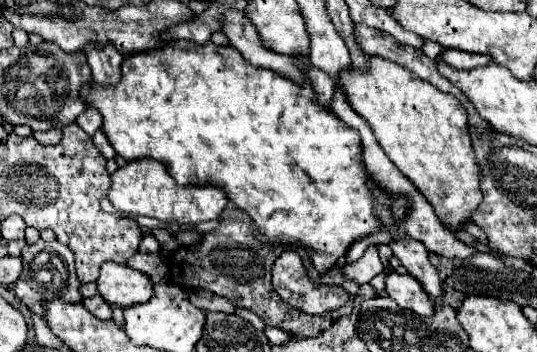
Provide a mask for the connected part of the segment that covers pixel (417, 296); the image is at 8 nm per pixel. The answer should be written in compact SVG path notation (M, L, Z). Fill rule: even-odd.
M391 272L385 278L385 284L387 284L387 296L393 298L401 308L415 312L417 316L433 314L433 300L425 294L423 286L409 274L401 276Z

